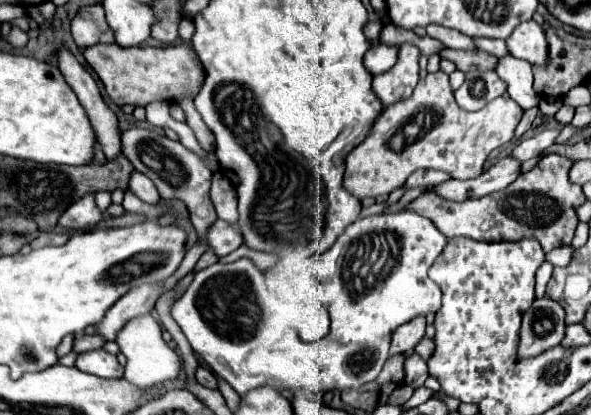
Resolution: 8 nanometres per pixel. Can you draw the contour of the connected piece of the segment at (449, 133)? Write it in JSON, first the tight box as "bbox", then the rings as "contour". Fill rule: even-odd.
{"bbox":[342,70,522,198],"contour":[[[442,70],[426,74],[410,98],[382,110],[382,114],[374,120],[366,142],[358,144],[346,156],[342,186],[356,198],[390,194],[394,188],[404,186],[406,178],[418,168],[442,170],[452,178],[462,180],[474,178],[482,174],[486,156],[494,148],[512,140],[520,118],[522,108],[508,96],[492,100],[478,112],[466,112],[458,108],[454,100],[448,86],[448,74]]]}

